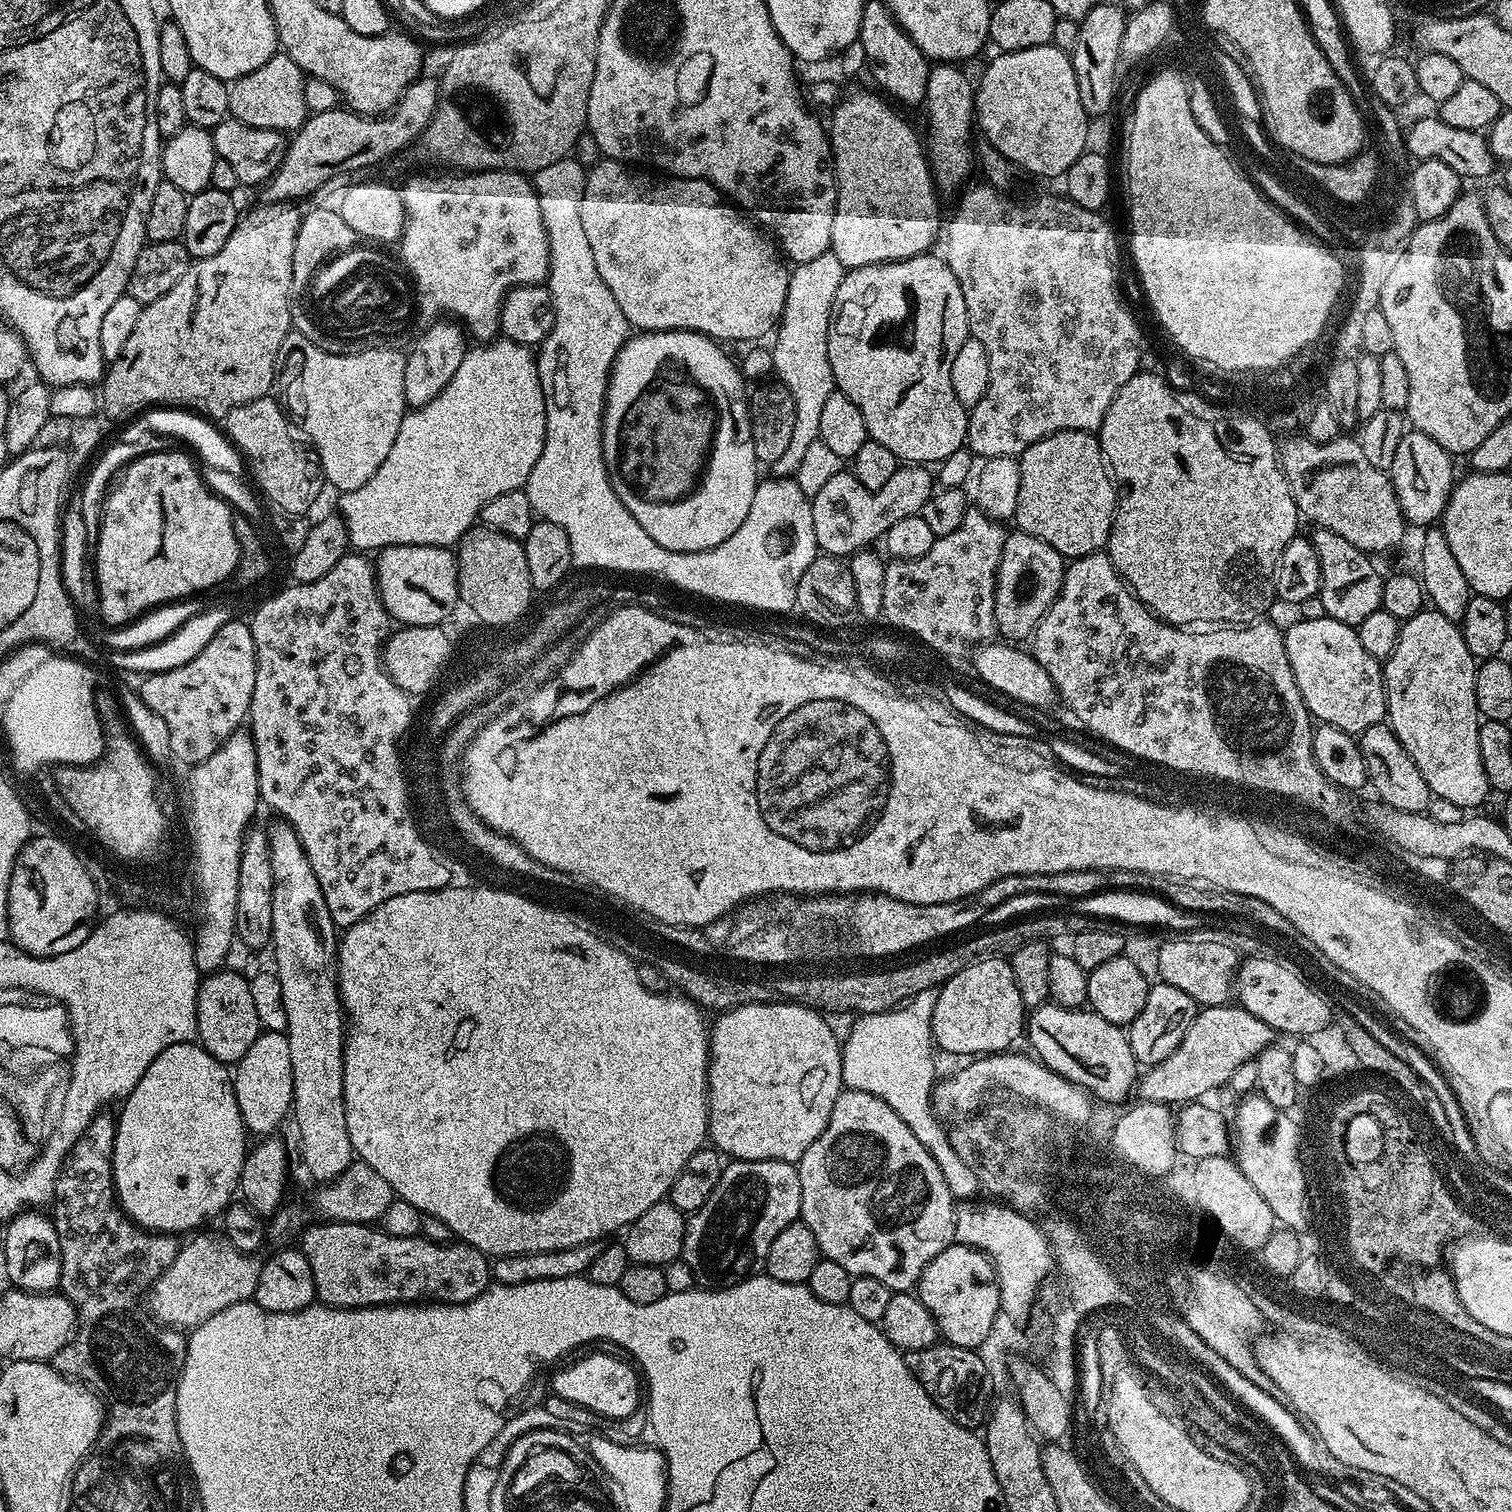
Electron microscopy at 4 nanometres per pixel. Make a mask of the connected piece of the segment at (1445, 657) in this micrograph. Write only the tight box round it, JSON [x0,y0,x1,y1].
[1382,610,1490,810]

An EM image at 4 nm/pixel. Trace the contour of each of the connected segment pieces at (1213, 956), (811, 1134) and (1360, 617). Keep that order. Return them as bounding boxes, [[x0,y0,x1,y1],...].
[[1154,938,1238,1008],[708,1002,844,1164],[1310,528,1384,626]]

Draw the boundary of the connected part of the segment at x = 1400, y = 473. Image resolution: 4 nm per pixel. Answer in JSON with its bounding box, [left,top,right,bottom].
[1390,430,1454,526]

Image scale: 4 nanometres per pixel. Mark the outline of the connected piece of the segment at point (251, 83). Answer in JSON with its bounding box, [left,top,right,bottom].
[228,50,310,134]

